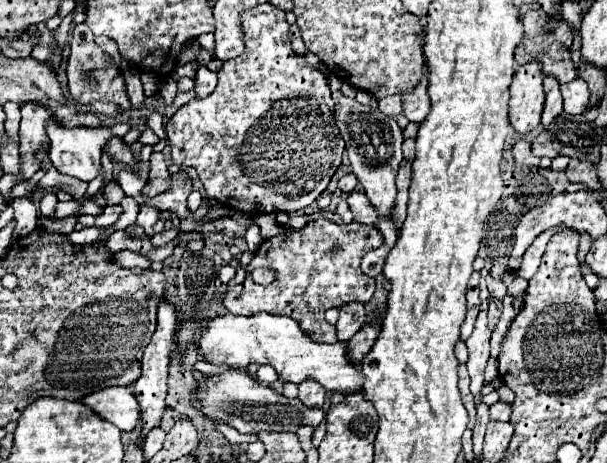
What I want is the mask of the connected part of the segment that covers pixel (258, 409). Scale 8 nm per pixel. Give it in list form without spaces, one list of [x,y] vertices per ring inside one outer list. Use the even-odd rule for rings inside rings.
[[[226,370],[222,374],[206,376],[204,382],[198,382],[196,386],[196,400],[200,402],[200,412],[212,420],[222,422],[238,432],[260,432],[260,430],[276,430],[276,432],[296,432],[298,426],[318,426],[324,420],[324,410],[310,410],[302,406],[298,398],[290,400],[266,384],[260,384],[252,376],[248,376],[244,370]]]

